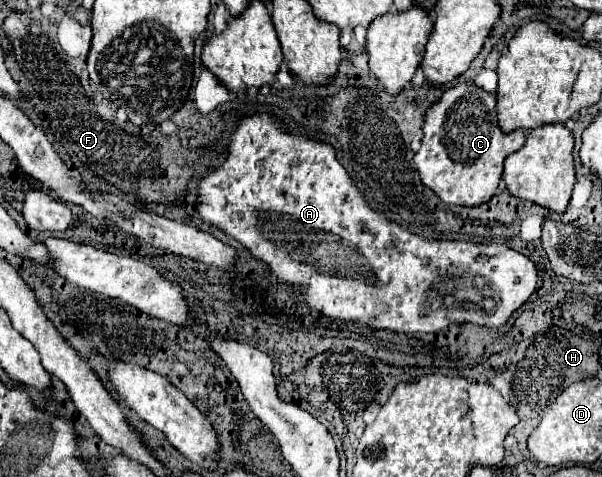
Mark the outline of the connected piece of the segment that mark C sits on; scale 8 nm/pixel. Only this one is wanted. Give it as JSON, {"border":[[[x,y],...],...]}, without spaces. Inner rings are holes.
{"border":[[[461,82],[449,88],[437,104],[427,110],[421,150],[415,154],[415,164],[421,182],[431,188],[441,202],[459,206],[487,204],[497,192],[503,160],[525,144],[525,132],[499,132],[495,114],[495,94],[477,88],[471,82]]]}

